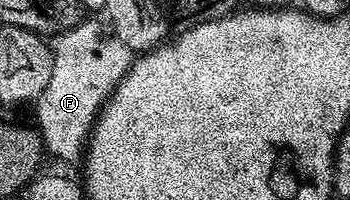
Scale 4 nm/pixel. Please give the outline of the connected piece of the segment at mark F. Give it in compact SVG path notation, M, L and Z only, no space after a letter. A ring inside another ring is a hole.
M81 20L76 27L61 31L50 43L52 65L50 82L35 100L36 128L45 150L64 160L83 156L87 139L105 100L131 67L129 47L116 36L109 20Z

